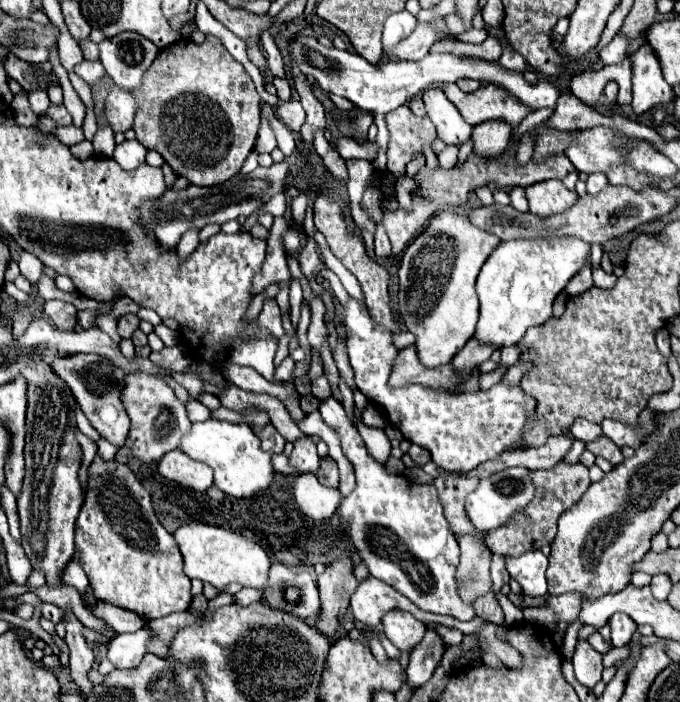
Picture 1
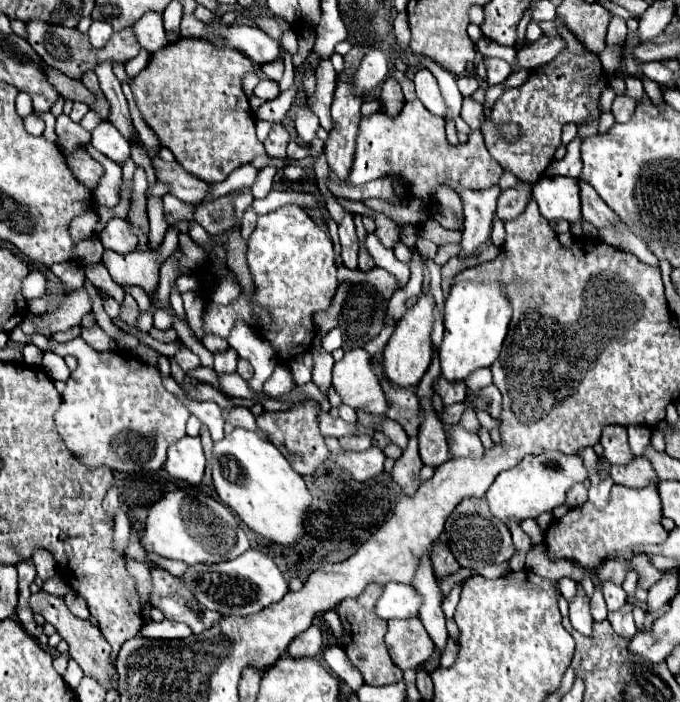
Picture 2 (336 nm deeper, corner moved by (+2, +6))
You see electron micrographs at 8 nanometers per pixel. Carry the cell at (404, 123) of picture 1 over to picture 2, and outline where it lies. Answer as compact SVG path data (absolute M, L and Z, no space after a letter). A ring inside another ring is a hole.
M420 100L404 104L396 116L388 116L386 112L364 116L360 120L358 146L348 182L366 184L370 180L398 176L408 184L412 198L420 200L424 208L436 204L436 188L440 184L452 190L484 190L496 186L504 170L486 150L482 132L472 132L466 144L454 146L447 140L445 124L443 117L430 114Z

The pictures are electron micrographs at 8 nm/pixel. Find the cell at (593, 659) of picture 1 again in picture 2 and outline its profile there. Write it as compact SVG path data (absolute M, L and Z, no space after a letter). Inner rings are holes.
M578 586L576 596L570 600L570 622L572 626L580 632L580 634L592 634L592 616L590 616L590 604L588 604L588 596L582 590L582 586Z

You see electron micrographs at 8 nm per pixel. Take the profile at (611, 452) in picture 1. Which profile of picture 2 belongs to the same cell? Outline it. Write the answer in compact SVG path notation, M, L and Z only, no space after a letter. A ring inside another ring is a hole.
M644 456L634 458L626 466L610 466L610 476L616 484L628 486L628 488L644 488L650 482L656 482L656 470L652 468L650 460Z

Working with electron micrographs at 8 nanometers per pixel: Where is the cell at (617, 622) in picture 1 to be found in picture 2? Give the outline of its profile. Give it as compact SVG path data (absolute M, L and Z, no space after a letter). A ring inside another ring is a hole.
M610 580L602 582L602 594L604 594L604 600L606 600L610 612L614 612L626 604L626 592L622 590L622 586L618 586Z

